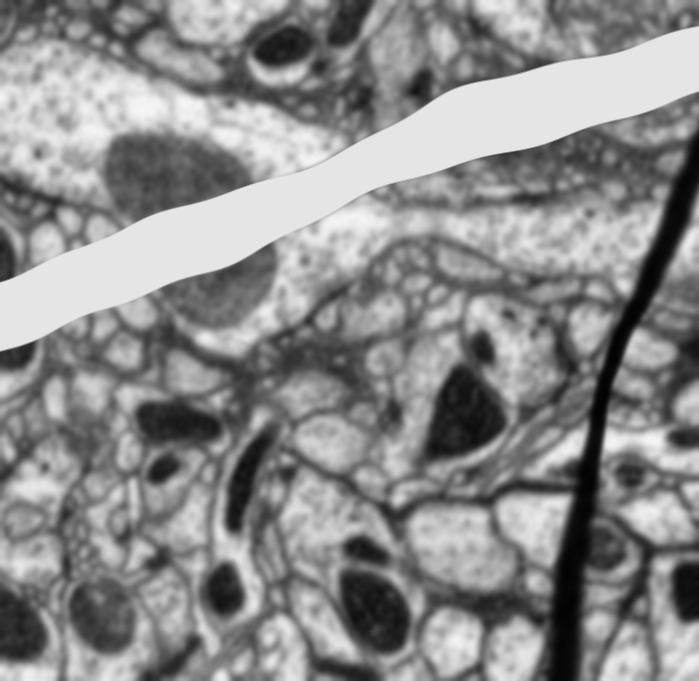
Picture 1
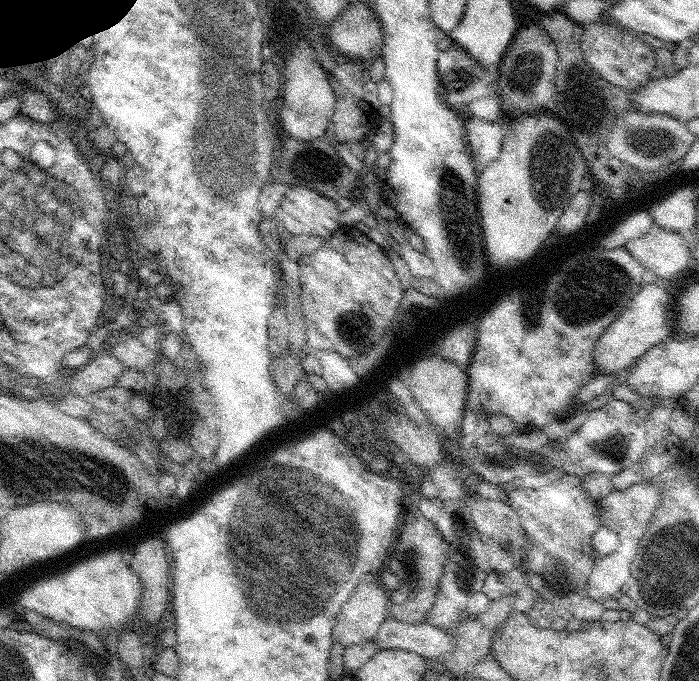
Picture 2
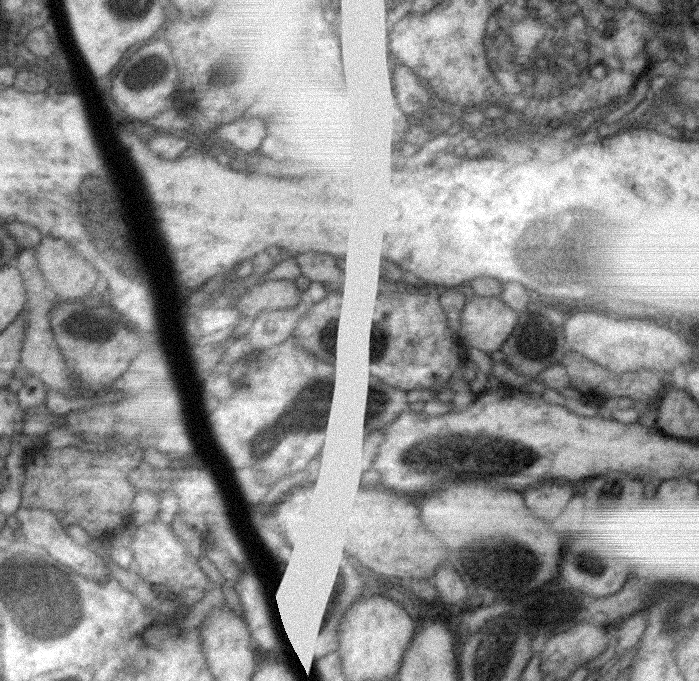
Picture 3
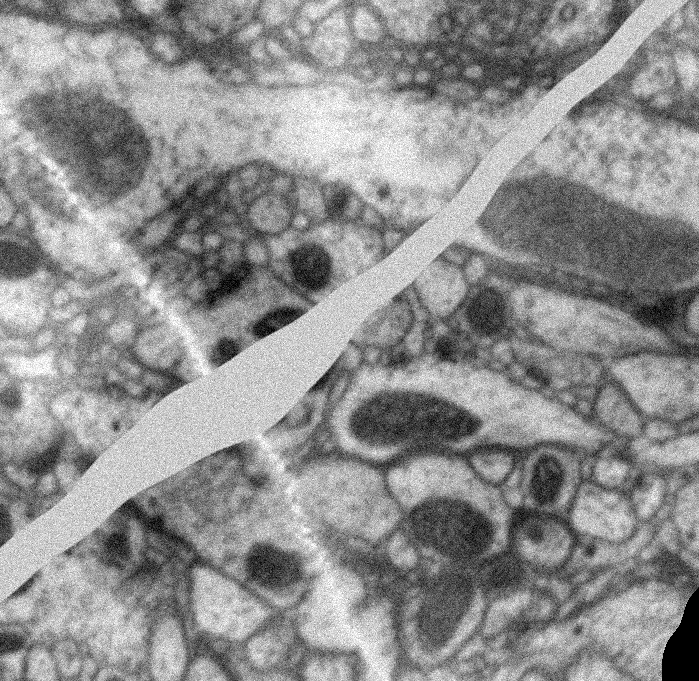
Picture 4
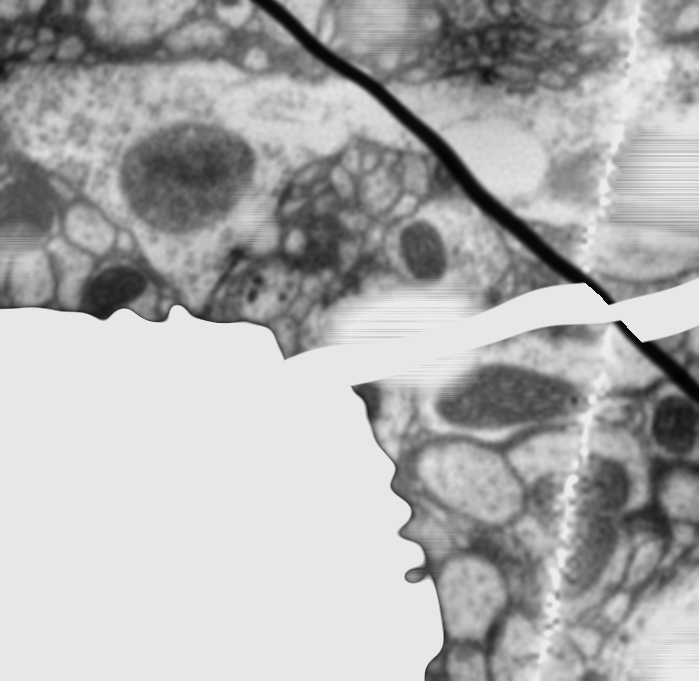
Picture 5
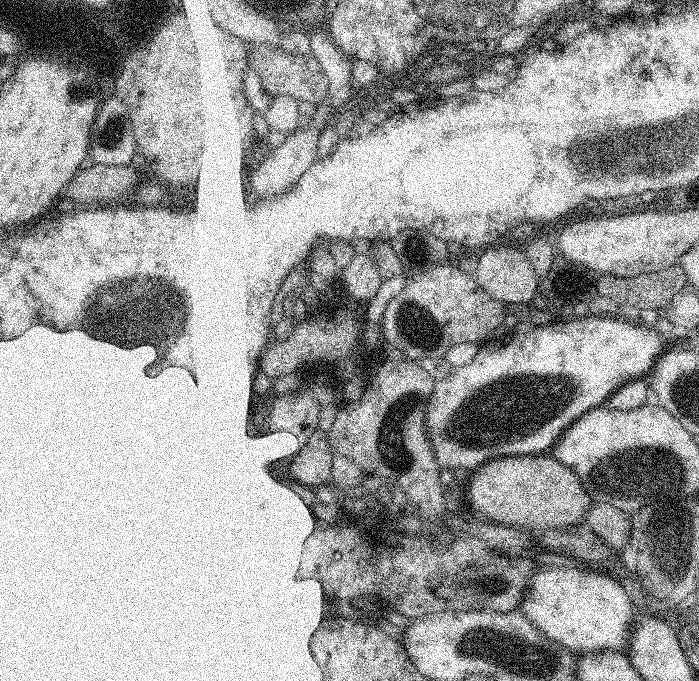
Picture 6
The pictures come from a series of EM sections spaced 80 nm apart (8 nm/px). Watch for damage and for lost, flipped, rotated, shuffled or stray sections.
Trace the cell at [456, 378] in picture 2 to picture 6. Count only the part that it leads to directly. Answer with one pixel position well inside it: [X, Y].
[313, 466]

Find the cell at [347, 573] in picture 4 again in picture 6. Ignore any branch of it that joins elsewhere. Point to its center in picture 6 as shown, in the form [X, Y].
[582, 607]

